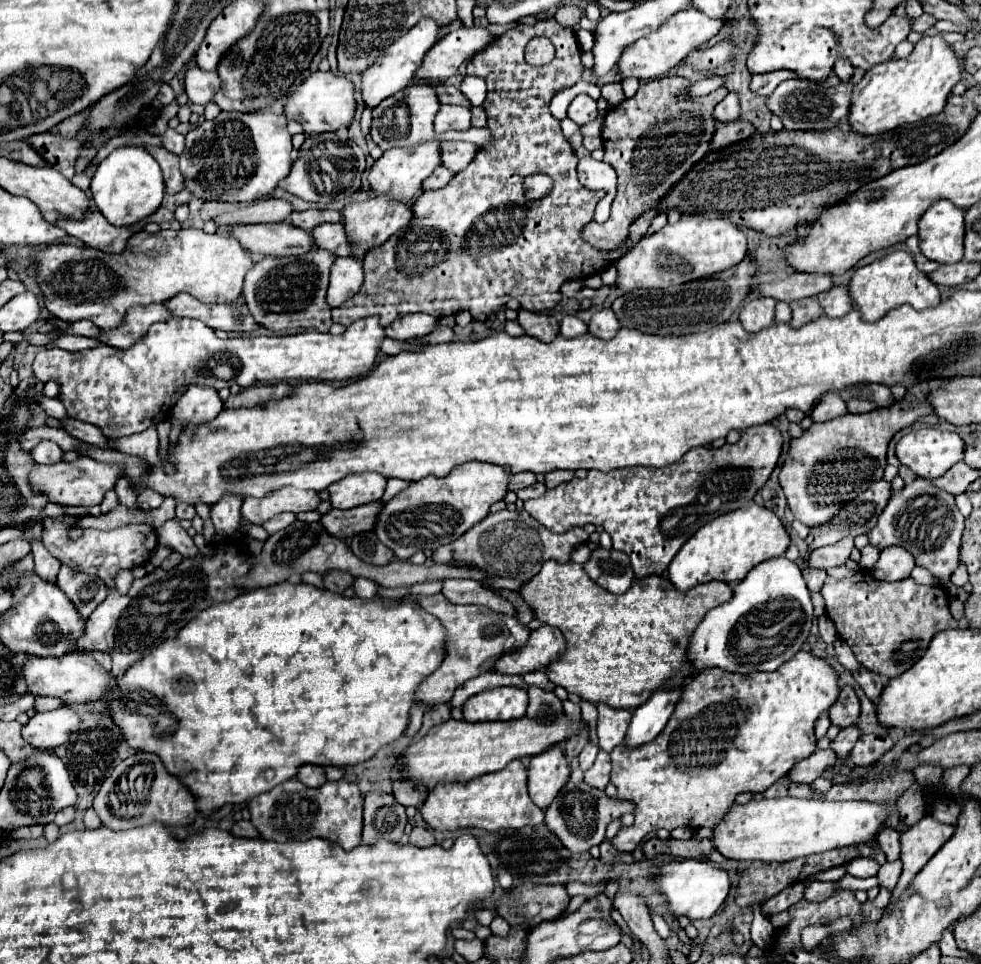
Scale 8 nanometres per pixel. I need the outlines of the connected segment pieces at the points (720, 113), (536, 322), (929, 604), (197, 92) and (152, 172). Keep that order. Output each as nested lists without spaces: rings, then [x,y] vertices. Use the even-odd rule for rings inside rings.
[[[730,91],[722,101],[720,105],[714,109],[714,117],[722,123],[726,121],[734,121],[740,117],[740,95],[738,91]]]
[[[520,309],[518,311],[518,323],[522,325],[522,329],[528,335],[534,335],[536,339],[540,339],[544,343],[550,343],[560,331],[556,319],[546,315],[546,313],[534,313],[534,311]]]
[[[868,575],[858,583],[828,577],[820,593],[826,601],[826,615],[832,619],[838,635],[850,645],[862,667],[886,679],[894,679],[908,671],[924,655],[938,631],[958,627],[958,621],[950,615],[948,593],[944,587],[918,585],[912,577],[902,581],[880,581]]]
[[[194,67],[194,69],[186,71],[184,87],[186,87],[186,95],[192,103],[206,105],[214,99],[216,91],[220,89],[220,77],[218,77],[218,73],[202,73],[198,67]]]
[[[118,147],[96,169],[92,177],[92,199],[98,211],[112,225],[134,225],[136,221],[152,215],[164,195],[162,171],[156,159],[144,147]]]

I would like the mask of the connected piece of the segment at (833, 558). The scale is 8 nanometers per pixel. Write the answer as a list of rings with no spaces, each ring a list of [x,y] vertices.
[[[844,537],[834,545],[826,545],[826,547],[818,547],[814,551],[810,551],[808,563],[810,563],[810,567],[816,567],[816,569],[838,567],[848,561],[852,549],[854,549],[854,537]]]

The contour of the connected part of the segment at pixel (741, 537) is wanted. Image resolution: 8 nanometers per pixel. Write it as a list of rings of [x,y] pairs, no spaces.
[[[750,503],[738,511],[724,513],[722,517],[716,517],[714,521],[702,525],[702,529],[698,529],[694,537],[690,537],[682,545],[682,549],[668,565],[668,579],[680,593],[718,579],[728,583],[740,583],[758,563],[770,557],[784,555],[788,545],[790,535],[786,533],[782,521],[766,507]]]

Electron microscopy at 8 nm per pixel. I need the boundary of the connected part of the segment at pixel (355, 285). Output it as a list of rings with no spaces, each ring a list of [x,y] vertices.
[[[336,257],[330,273],[330,287],[328,287],[328,305],[338,307],[346,299],[358,293],[364,281],[362,259],[358,257]]]

